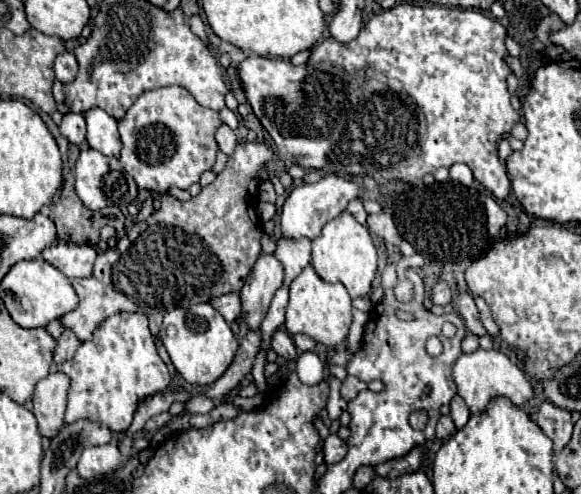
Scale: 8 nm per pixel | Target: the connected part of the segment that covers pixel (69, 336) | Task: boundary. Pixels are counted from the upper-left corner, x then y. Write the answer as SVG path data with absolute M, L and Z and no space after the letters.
M64 329L62 337L58 339L56 349L54 349L54 363L64 363L64 361L72 359L78 345L80 345L80 341L76 339L76 335L70 329Z

